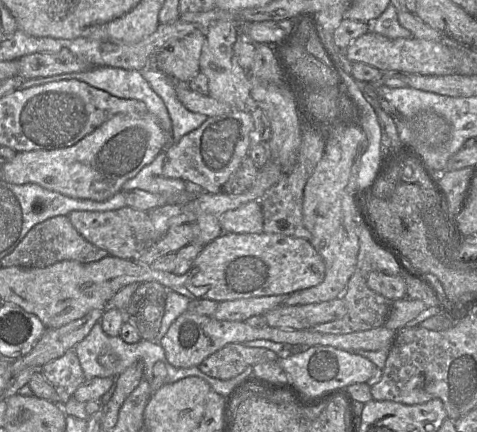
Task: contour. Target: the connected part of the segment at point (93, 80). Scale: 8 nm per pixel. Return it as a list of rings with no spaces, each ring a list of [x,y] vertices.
[[[94,67],[85,72],[67,73],[49,77],[40,77],[24,80],[19,89],[25,89],[33,86],[43,85],[51,82],[64,80],[77,80],[89,84],[92,87],[106,91],[107,93],[122,99],[134,99],[142,101],[151,116],[155,118],[159,126],[168,136],[168,146],[173,143],[172,140],[172,122],[163,100],[151,88],[149,83],[142,76],[141,71],[127,70],[123,68],[112,67]]]

